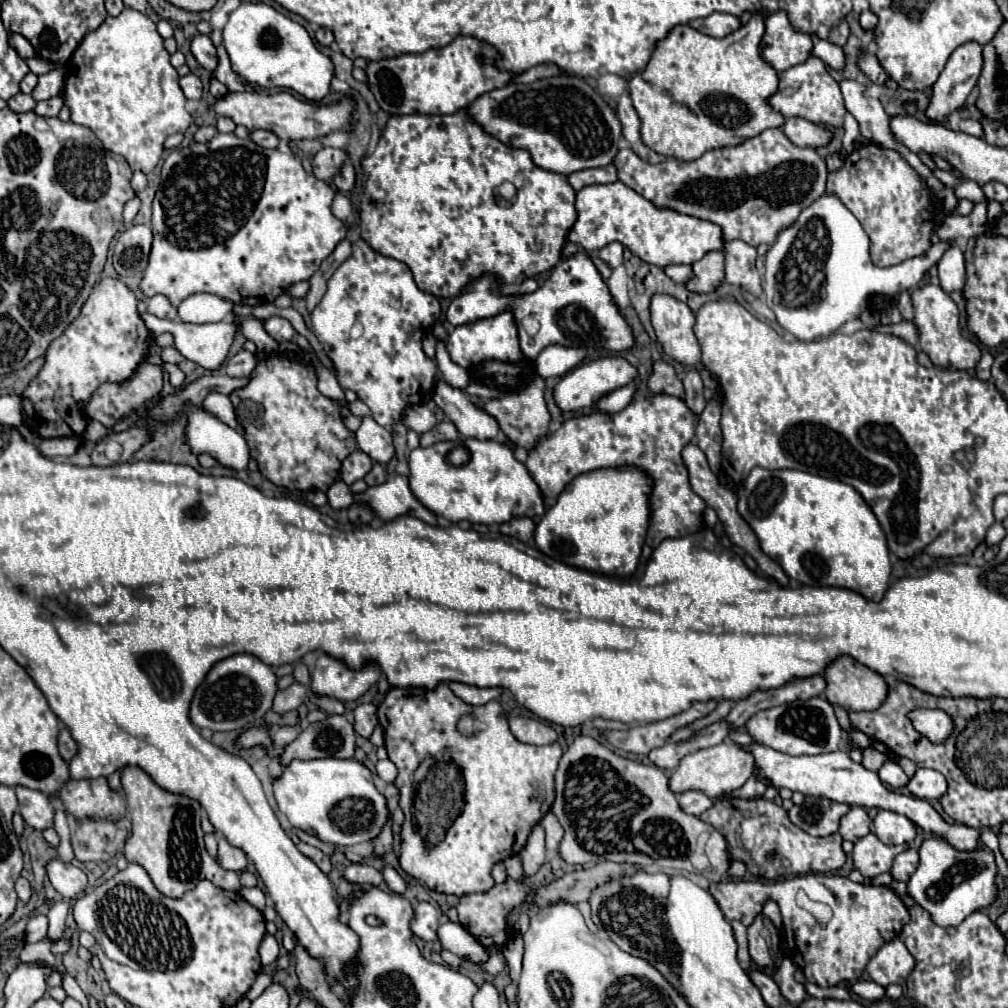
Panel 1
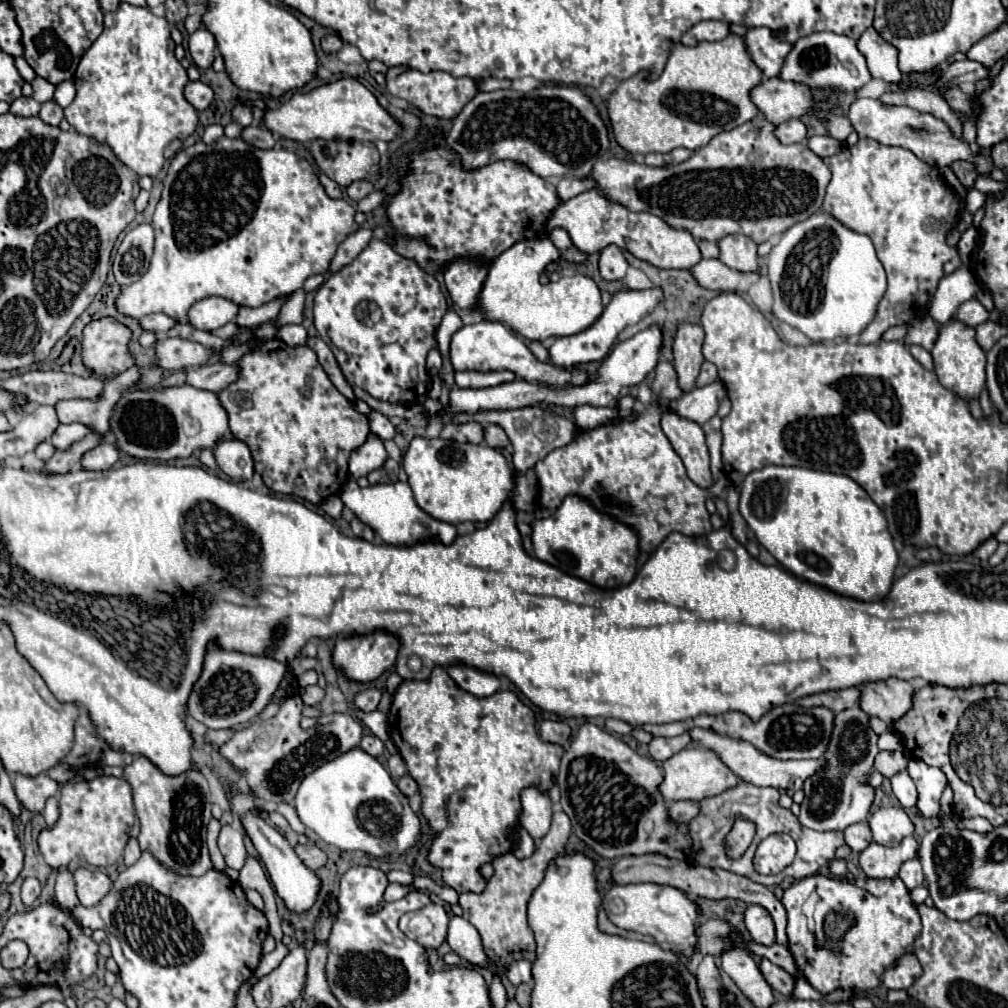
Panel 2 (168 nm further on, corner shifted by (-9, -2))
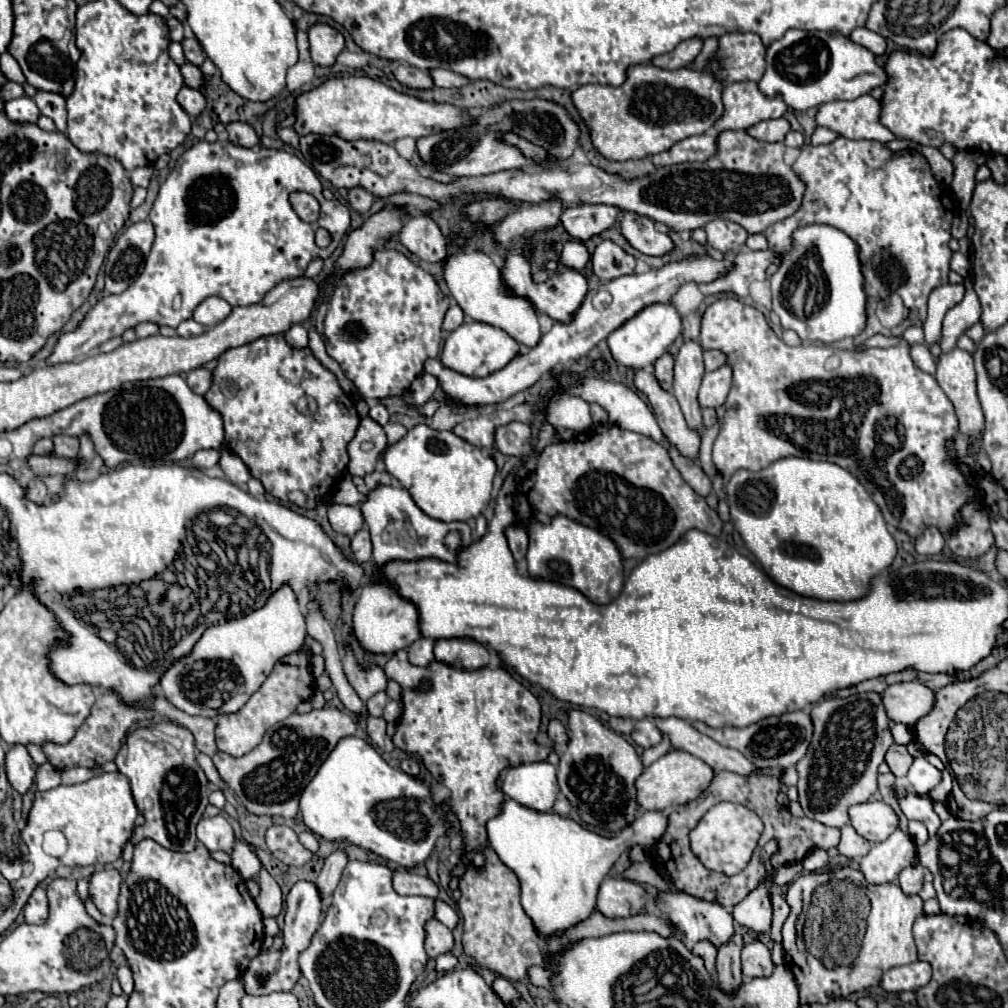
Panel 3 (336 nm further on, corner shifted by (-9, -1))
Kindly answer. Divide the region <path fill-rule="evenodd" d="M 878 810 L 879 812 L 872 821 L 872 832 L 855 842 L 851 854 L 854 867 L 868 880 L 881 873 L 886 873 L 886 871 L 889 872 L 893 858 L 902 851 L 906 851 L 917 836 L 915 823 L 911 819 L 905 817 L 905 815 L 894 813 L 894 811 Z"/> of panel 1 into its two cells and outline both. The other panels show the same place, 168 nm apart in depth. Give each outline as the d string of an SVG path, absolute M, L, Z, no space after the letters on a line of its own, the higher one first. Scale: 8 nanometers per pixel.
M878 809L872 821L872 832L885 845L912 845L917 830L915 823L905 815L885 809Z
M871 832L855 842L851 855L854 867L869 880L876 875L889 872L893 858L908 848L908 844L885 845Z

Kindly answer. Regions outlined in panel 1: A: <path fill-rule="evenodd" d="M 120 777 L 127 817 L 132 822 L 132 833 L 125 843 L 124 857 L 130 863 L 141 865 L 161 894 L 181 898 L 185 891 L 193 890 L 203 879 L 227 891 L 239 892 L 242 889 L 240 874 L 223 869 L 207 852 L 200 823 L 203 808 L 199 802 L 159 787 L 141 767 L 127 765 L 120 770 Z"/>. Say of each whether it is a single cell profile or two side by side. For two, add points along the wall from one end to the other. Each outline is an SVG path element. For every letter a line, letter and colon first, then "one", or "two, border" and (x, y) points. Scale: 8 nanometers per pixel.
A: one

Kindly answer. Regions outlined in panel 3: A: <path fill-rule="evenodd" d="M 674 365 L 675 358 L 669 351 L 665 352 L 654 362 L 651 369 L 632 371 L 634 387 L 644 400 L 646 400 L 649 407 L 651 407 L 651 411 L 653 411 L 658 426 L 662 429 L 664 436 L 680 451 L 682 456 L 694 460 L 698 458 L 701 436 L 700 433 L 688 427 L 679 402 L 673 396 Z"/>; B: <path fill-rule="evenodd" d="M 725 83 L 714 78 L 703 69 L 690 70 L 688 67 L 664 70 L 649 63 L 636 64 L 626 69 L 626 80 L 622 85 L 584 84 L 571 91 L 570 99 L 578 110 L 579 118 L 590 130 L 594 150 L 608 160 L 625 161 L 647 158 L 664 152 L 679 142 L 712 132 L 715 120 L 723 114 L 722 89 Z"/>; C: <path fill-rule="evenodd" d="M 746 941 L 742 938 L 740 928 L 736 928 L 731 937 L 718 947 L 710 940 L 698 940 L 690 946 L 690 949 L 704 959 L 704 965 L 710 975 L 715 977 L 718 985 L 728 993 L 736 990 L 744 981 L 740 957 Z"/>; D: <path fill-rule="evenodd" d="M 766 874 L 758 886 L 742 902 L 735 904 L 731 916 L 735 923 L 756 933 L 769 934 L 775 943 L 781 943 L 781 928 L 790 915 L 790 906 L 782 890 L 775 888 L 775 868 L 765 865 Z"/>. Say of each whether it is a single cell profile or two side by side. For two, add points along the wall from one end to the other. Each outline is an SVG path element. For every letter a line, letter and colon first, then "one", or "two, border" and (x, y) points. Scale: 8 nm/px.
A: two, border (651, 368), (658, 383), (664, 389), (671, 392)
B: one
C: two, border (717, 947), (714, 961), (715, 976)
D: two, border (774, 887), (770, 891), (772, 916), (768, 933)

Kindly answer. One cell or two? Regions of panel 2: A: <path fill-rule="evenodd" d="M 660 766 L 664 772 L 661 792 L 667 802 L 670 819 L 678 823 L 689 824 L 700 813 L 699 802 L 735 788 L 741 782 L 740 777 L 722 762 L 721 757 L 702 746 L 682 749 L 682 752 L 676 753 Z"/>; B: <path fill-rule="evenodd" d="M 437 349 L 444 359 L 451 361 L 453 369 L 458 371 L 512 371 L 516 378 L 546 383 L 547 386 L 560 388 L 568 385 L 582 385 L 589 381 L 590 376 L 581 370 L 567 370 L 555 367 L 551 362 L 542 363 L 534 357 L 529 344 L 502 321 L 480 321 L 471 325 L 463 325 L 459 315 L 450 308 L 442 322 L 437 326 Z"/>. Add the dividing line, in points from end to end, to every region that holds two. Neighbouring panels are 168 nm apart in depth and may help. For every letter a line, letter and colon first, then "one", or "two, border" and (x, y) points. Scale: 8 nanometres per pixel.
A: two, border (667, 802), (679, 799), (691, 799), (698, 802)
B: two, border (463, 325), (450, 339), (449, 357)

